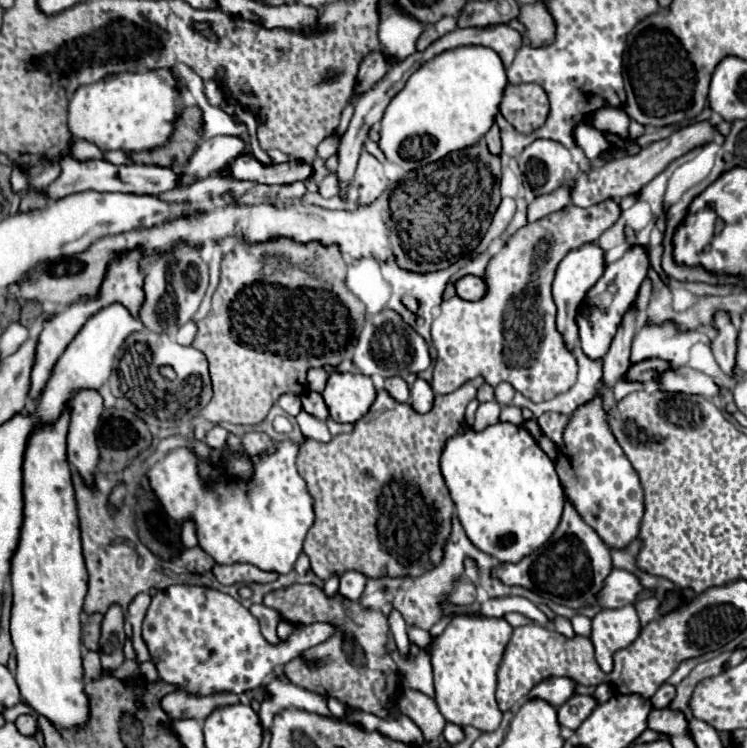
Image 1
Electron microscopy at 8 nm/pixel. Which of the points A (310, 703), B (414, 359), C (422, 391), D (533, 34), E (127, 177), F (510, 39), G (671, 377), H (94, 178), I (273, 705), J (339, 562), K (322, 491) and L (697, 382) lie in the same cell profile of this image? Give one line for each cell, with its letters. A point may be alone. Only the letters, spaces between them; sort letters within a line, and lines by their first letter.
A I
B
C
D
E H
F
G L
J K

